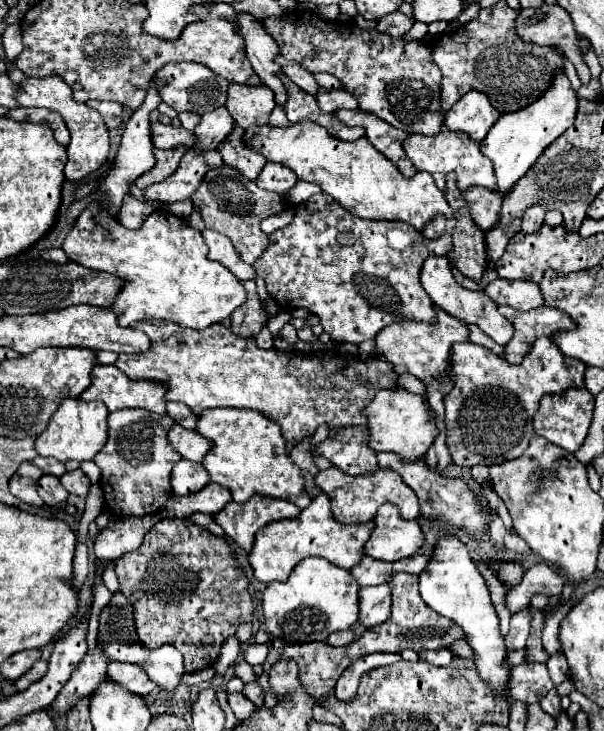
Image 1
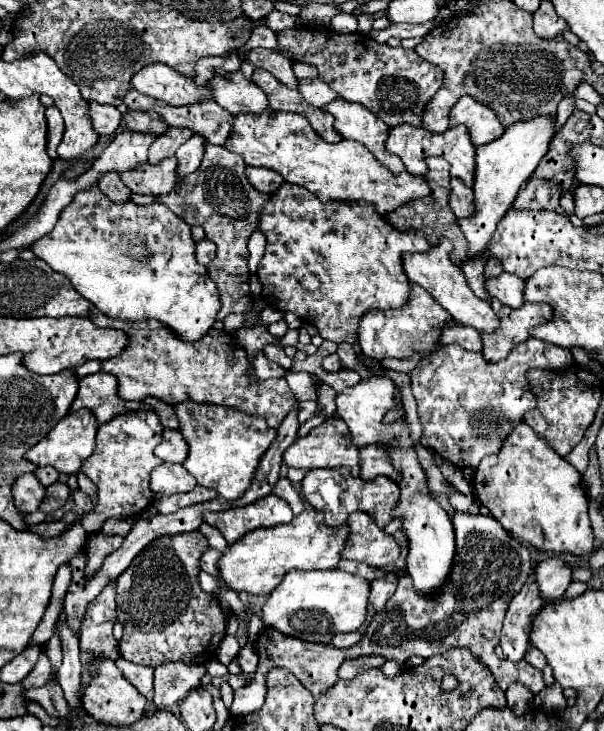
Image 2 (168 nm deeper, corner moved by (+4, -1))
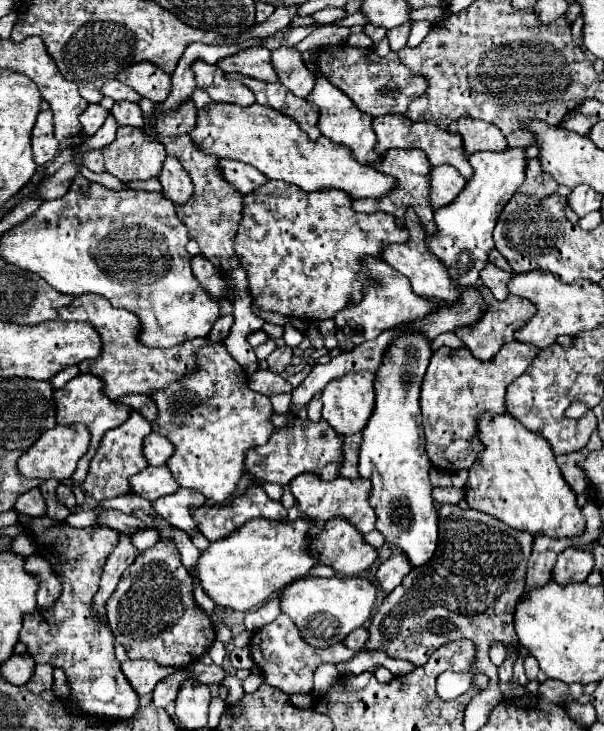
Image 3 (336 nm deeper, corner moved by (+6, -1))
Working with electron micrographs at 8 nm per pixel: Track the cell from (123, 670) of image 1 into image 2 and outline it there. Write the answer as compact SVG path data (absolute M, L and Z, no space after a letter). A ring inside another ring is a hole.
M122 656L116 660L116 666L122 670L122 674L126 676L126 680L144 696L148 696L152 692L152 678L154 678L154 668L150 666L138 666L132 664L128 660L124 660Z

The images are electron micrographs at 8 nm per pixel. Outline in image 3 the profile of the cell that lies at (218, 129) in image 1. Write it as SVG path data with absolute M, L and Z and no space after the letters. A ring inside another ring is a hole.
M176 156L166 158L158 180L162 184L162 194L168 200L172 200L174 204L188 200L188 196L192 194L192 180L190 180L188 172L184 172L184 168L182 168L180 160L176 160Z

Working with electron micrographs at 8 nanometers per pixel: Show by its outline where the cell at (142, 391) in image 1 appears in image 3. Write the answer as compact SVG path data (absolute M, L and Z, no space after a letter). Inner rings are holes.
M80 374L76 378L72 378L64 388L60 388L56 392L56 422L58 424L76 424L76 422L82 422L90 428L90 434L92 434L92 442L90 442L90 452L88 456L84 456L76 468L76 472L72 474L72 480L74 484L82 484L84 478L86 478L86 472L88 472L88 460L94 456L98 444L100 444L100 438L106 430L110 428L116 428L120 424L124 424L130 416L132 408L124 406L124 404L116 404L114 400L110 400L106 394L104 394L104 382L98 378L98 376L92 376L92 374Z

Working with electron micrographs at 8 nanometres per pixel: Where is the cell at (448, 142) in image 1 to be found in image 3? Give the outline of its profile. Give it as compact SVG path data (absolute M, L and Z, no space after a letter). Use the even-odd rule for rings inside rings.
M386 114L386 116L374 118L374 132L378 136L378 144L376 144L378 154L386 154L392 148L420 148L428 154L432 166L450 164L466 180L470 180L472 174L474 174L472 166L468 164L468 156L466 156L466 150L464 150L464 144L462 144L462 136L440 128L434 122L412 122L404 114Z

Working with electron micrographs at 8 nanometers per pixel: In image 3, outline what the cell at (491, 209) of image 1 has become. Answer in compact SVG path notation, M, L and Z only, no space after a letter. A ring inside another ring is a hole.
M448 164L434 166L432 180L430 180L432 208L438 210L438 208L452 204L458 198L458 194L464 190L464 184L466 184L466 180L462 178L462 174L456 168L452 168Z

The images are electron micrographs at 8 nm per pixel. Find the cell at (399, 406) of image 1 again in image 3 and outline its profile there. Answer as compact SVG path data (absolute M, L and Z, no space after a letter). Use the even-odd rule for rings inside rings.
M350 372L348 376L342 376L338 380L332 380L324 390L322 390L322 418L338 432L344 436L350 434L358 434L364 430L364 426L368 424L368 418L374 412L374 404L376 404L376 388L374 388L374 380L376 374L372 372Z

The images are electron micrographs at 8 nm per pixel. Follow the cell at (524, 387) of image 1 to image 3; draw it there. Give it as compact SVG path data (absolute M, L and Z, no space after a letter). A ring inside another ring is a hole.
M508 342L500 348L500 352L490 362L476 360L468 348L438 348L430 366L424 374L420 410L422 410L422 426L426 436L426 454L436 468L446 472L458 472L462 468L470 468L484 448L478 436L478 414L482 412L506 412L506 388L512 380L516 380L530 362L536 358L540 350L532 344L524 342Z

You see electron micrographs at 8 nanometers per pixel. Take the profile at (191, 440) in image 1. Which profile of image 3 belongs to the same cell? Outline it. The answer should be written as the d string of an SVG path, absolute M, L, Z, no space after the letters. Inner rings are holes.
M150 432L144 440L144 454L152 466L164 466L174 454L174 444L160 432Z

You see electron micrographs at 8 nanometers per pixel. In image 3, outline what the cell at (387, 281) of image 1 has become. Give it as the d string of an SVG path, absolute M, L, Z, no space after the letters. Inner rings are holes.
M270 180L268 184L264 184L264 188L258 188L256 192L244 196L244 220L240 222L240 232L236 236L236 254L240 256L242 268L248 272L248 282L250 282L250 294L252 294L252 304L262 308L262 310L272 310L278 312L282 316L288 318L298 318L298 320L306 320L306 322L320 322L326 318L336 318L338 312L342 312L344 308L358 304L364 296L364 288L370 284L376 284L374 278L370 278L368 270L362 266L362 258L364 256L372 256L372 258L380 258L382 250L390 244L406 244L408 238L408 230L404 226L396 224L396 218L384 212L374 212L374 214L360 214L352 210L352 198L346 192L340 190L326 190L326 192L304 192L302 188L296 188L294 184L284 184L278 180Z

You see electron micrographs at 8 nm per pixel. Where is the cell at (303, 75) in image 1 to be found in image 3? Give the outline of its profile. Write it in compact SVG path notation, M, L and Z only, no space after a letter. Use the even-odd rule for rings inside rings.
M254 46L254 48L246 48L238 54L232 54L224 60L218 62L218 66L224 72L236 72L236 74L244 74L262 82L280 82L272 60L270 60L270 50Z

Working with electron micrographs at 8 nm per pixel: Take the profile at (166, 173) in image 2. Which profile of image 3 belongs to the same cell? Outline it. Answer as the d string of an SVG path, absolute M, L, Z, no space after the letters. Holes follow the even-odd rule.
M122 126L108 148L102 150L106 172L122 182L158 178L166 160L164 144L148 138L138 128Z

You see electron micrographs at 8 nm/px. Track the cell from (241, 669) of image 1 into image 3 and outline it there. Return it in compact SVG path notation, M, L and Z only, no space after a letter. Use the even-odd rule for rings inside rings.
M216 639L208 651L208 654L216 666L222 666L222 662L224 662L226 656L225 645Z

